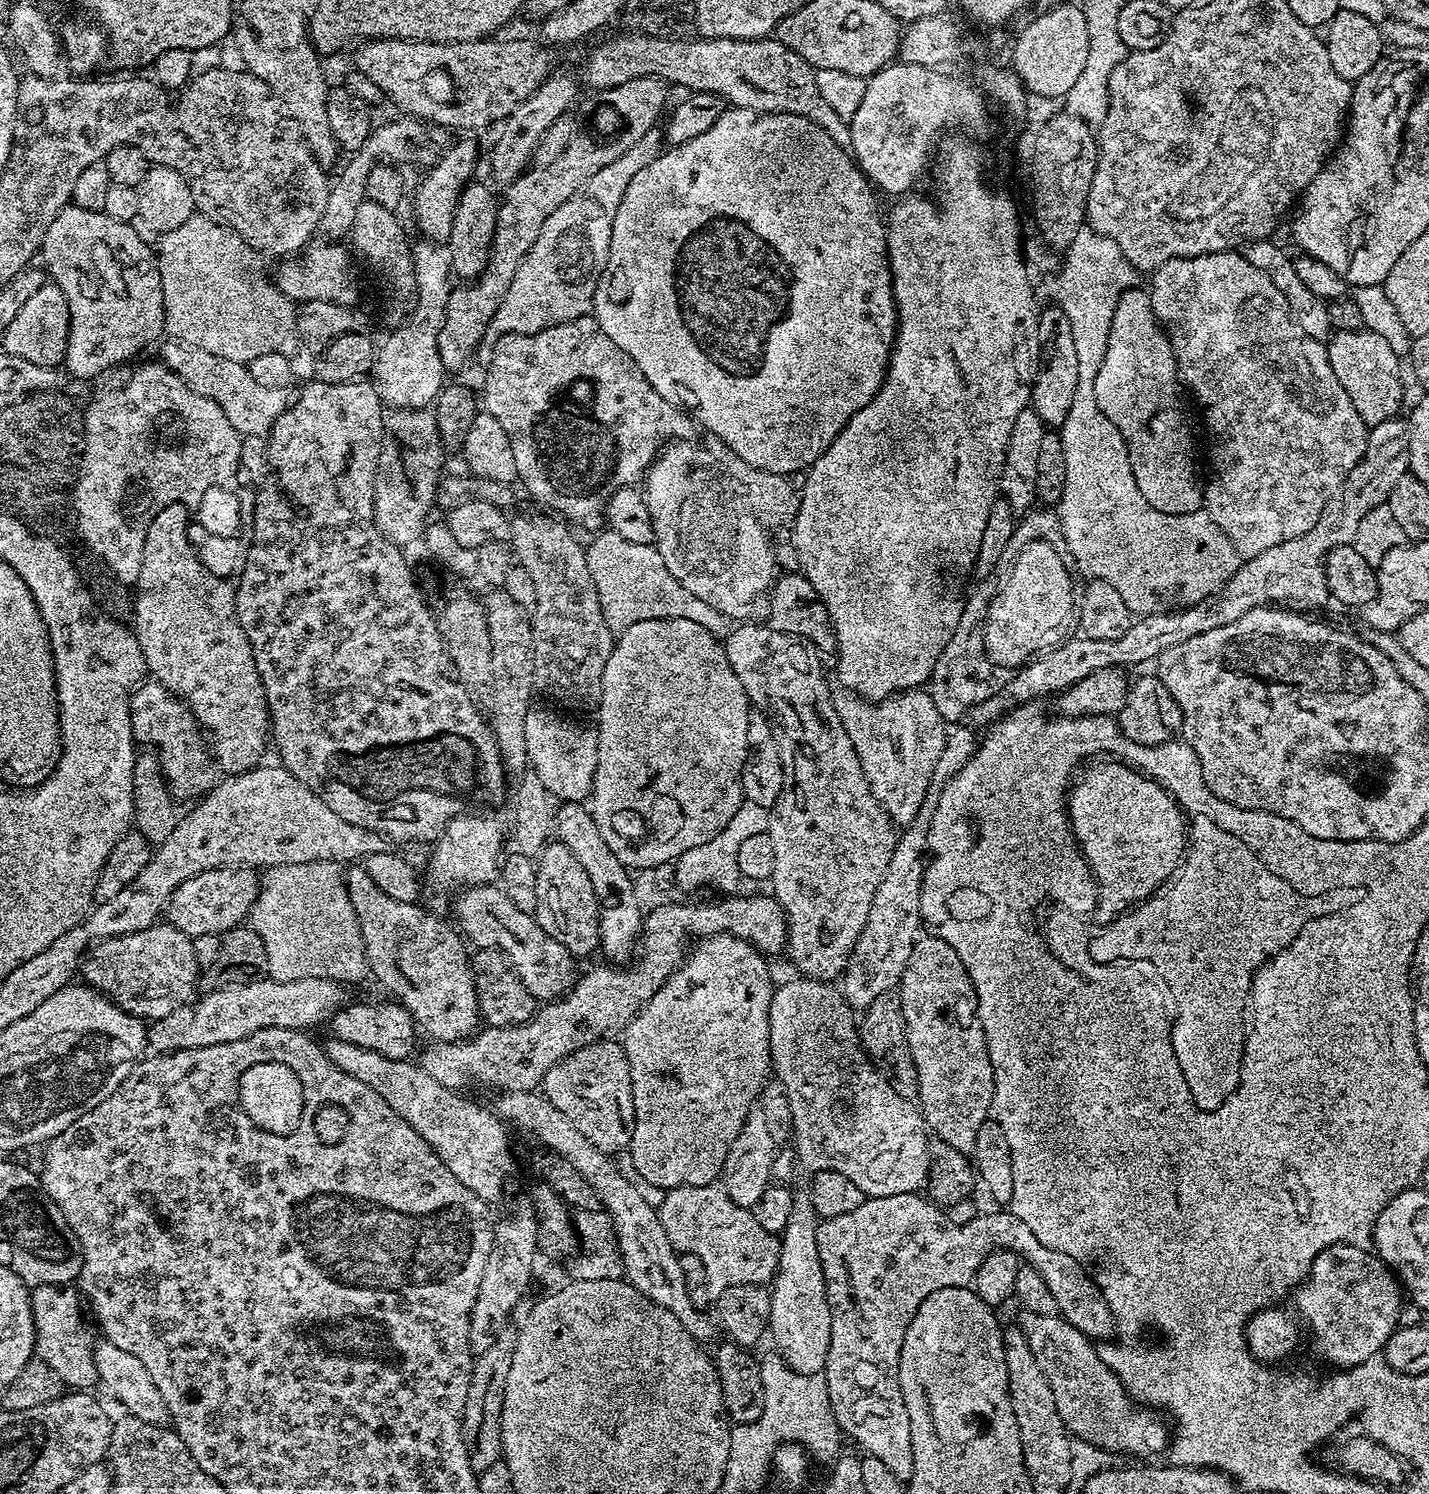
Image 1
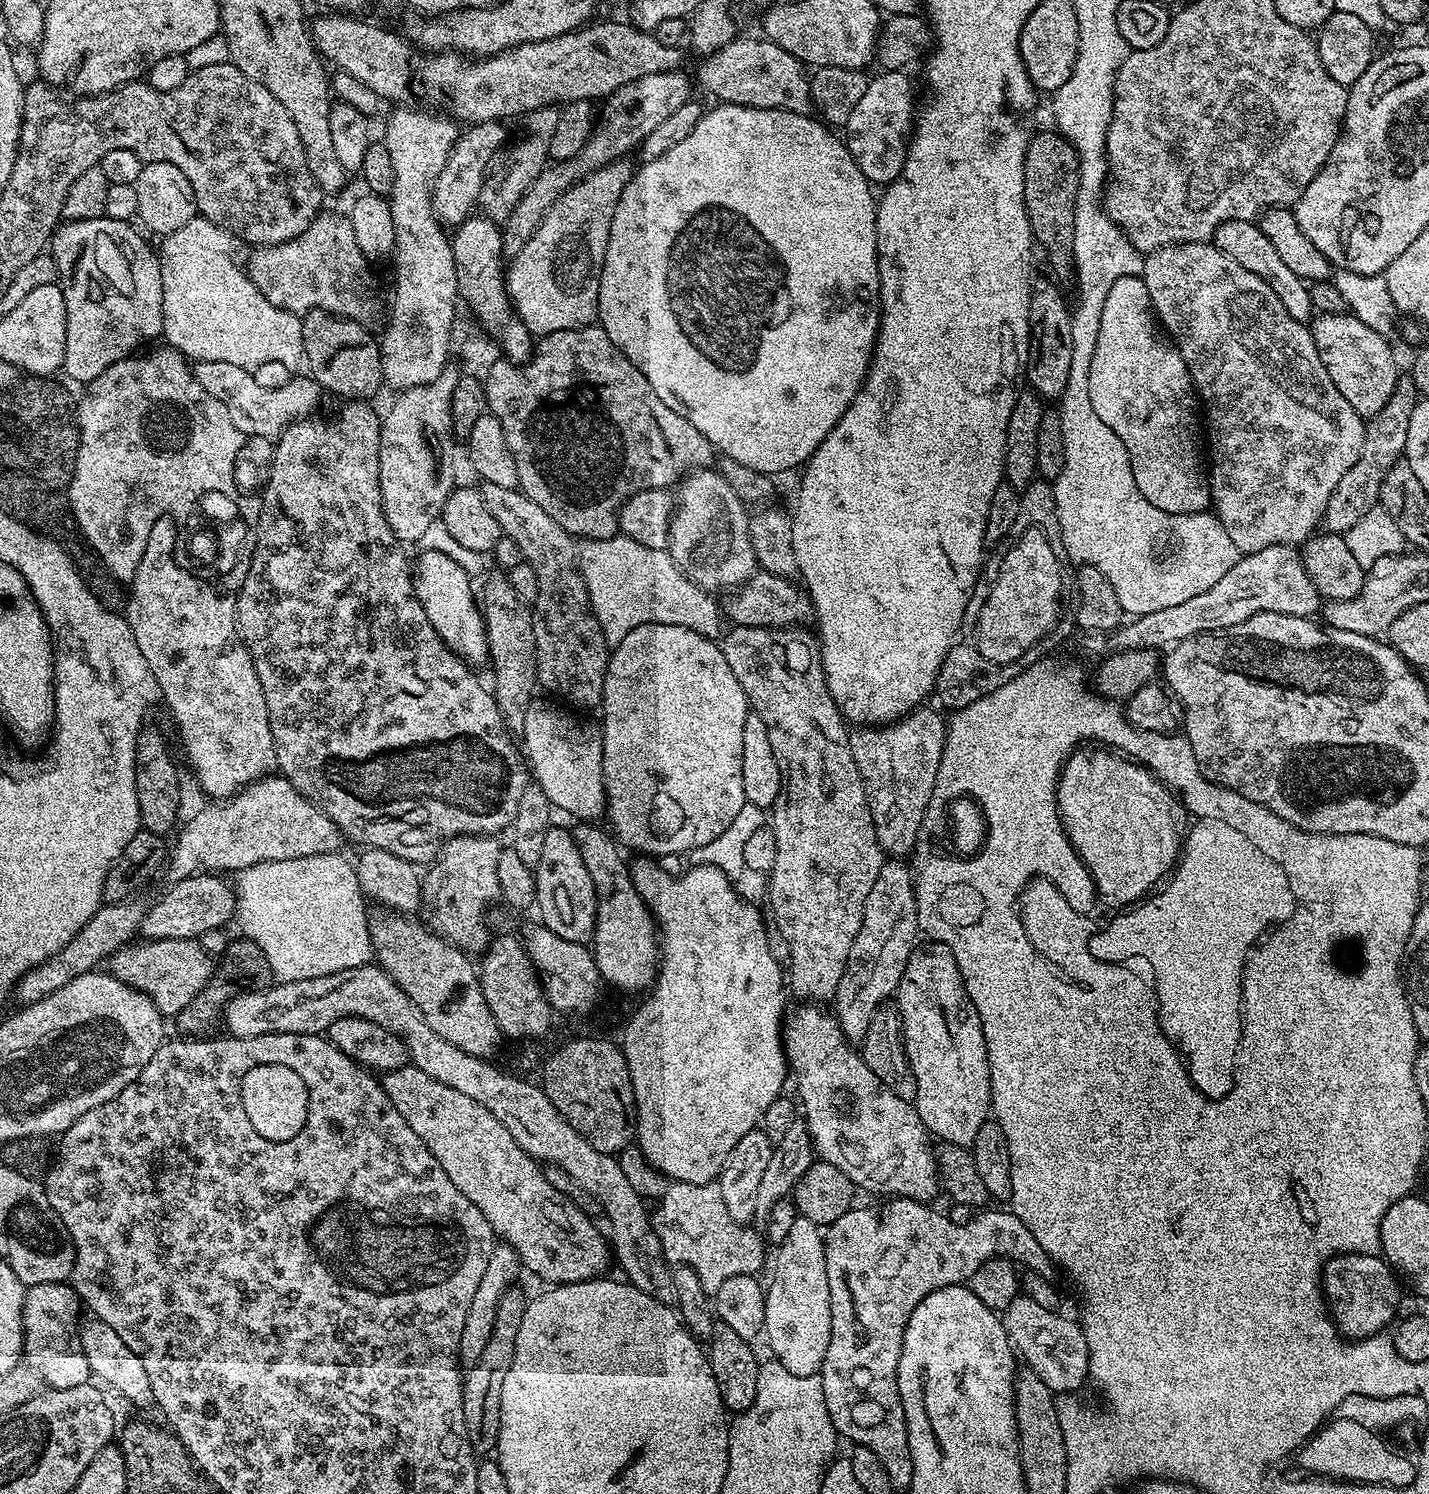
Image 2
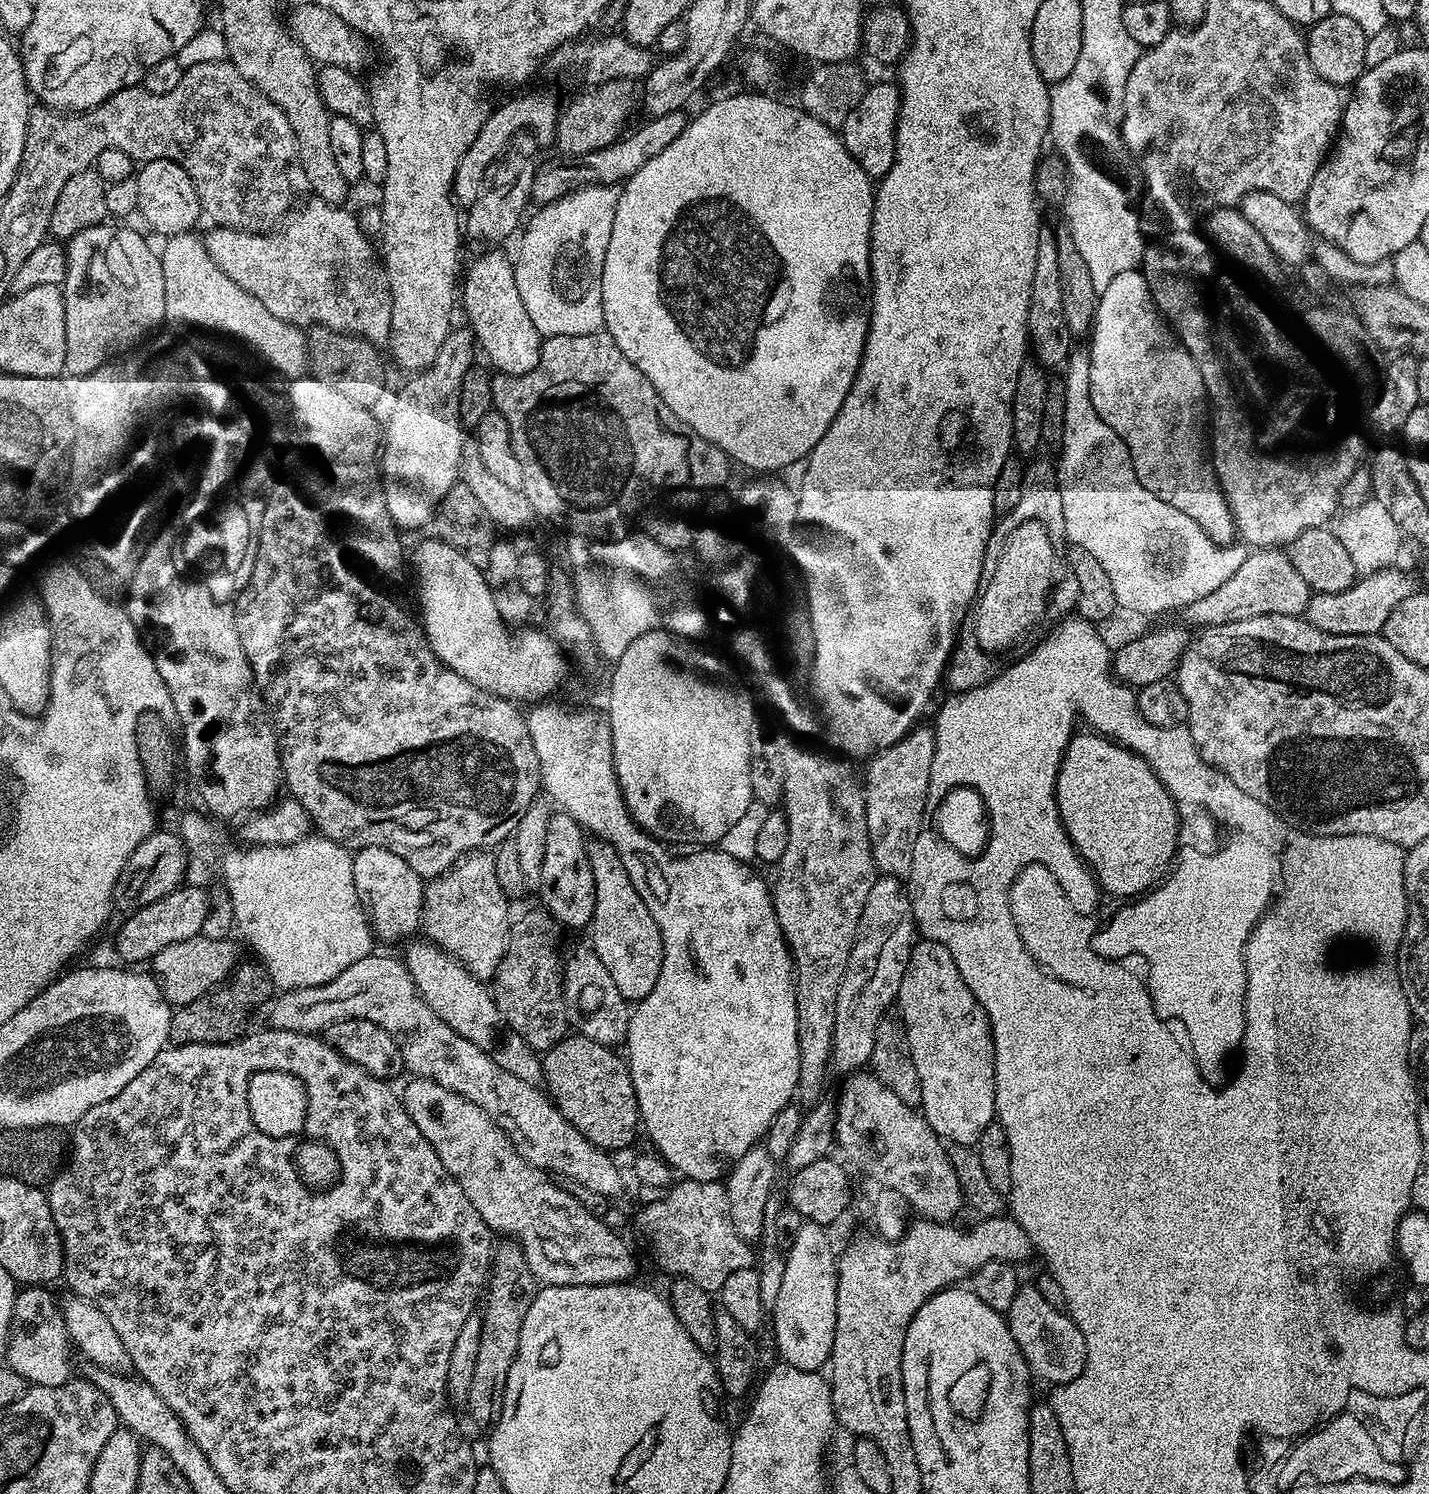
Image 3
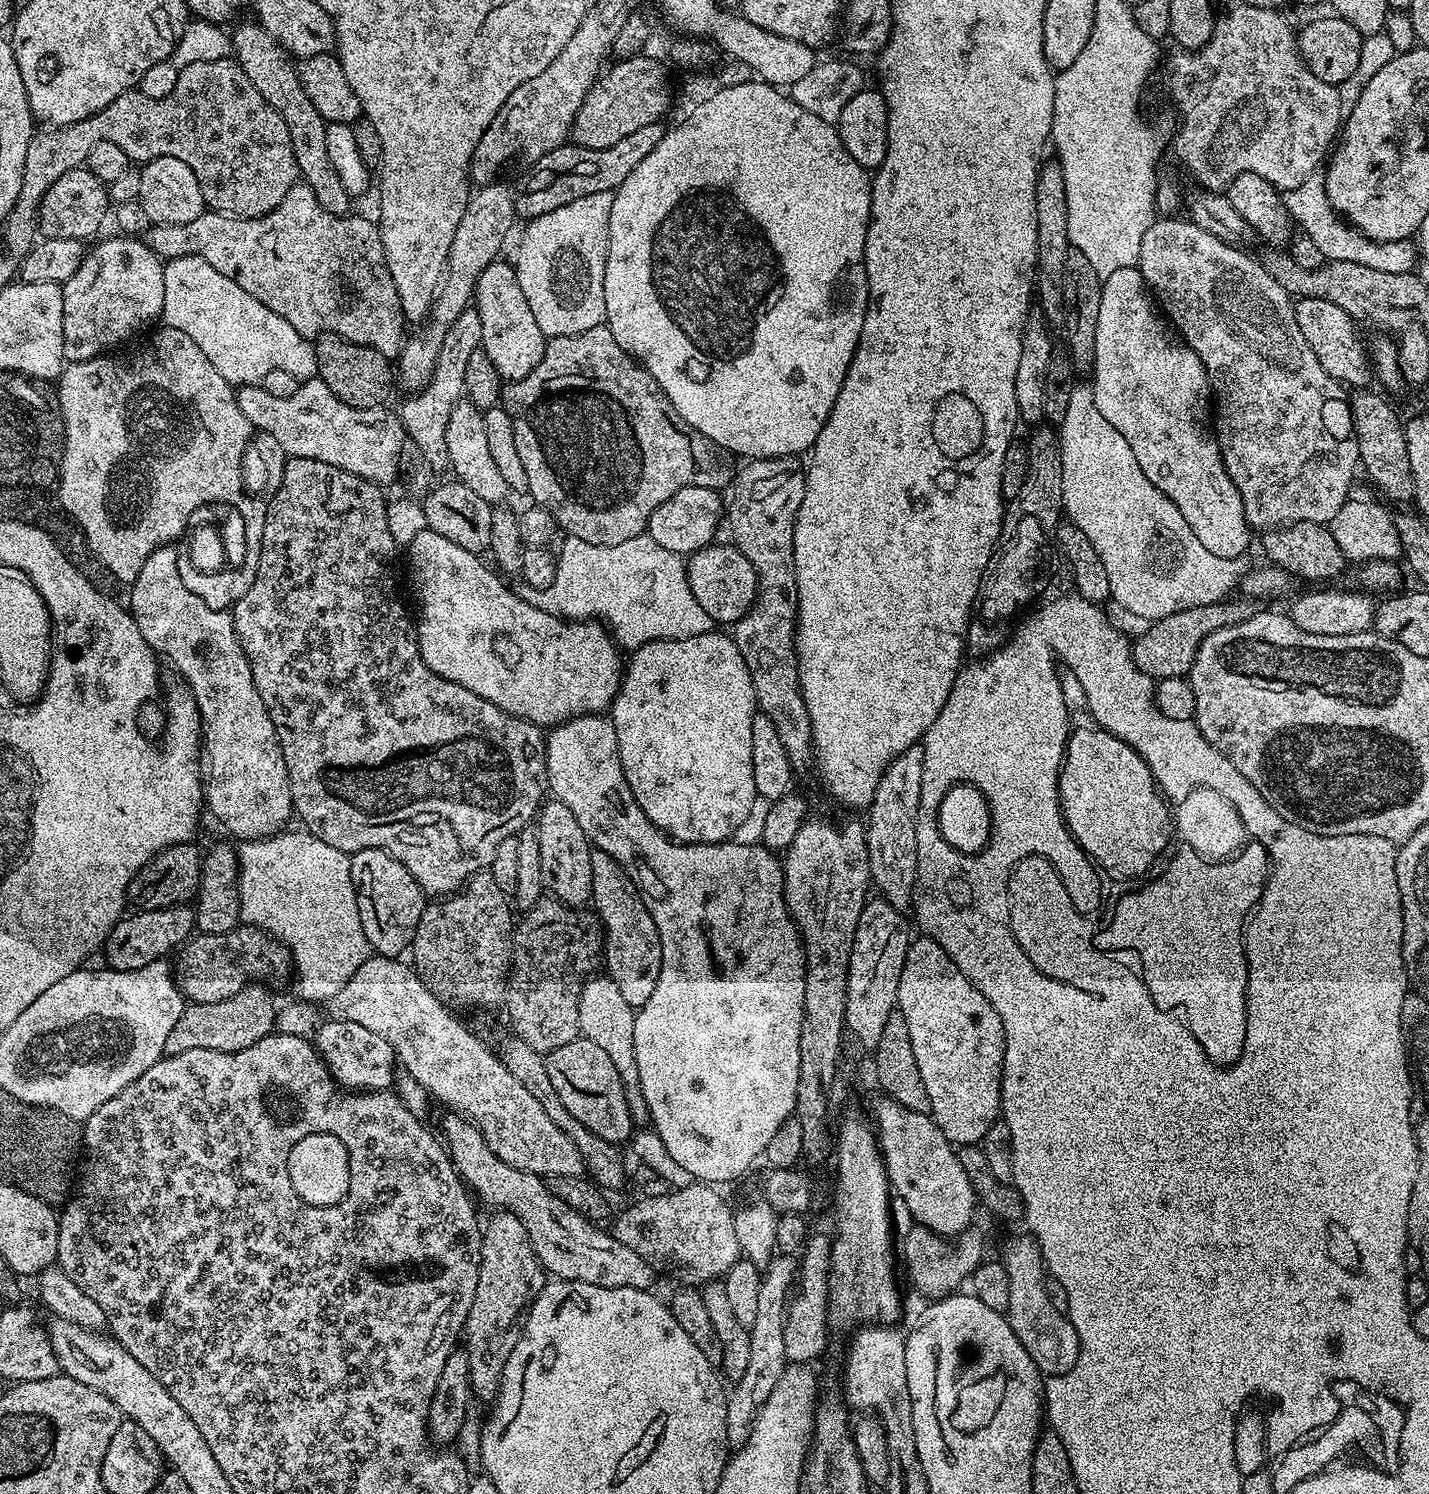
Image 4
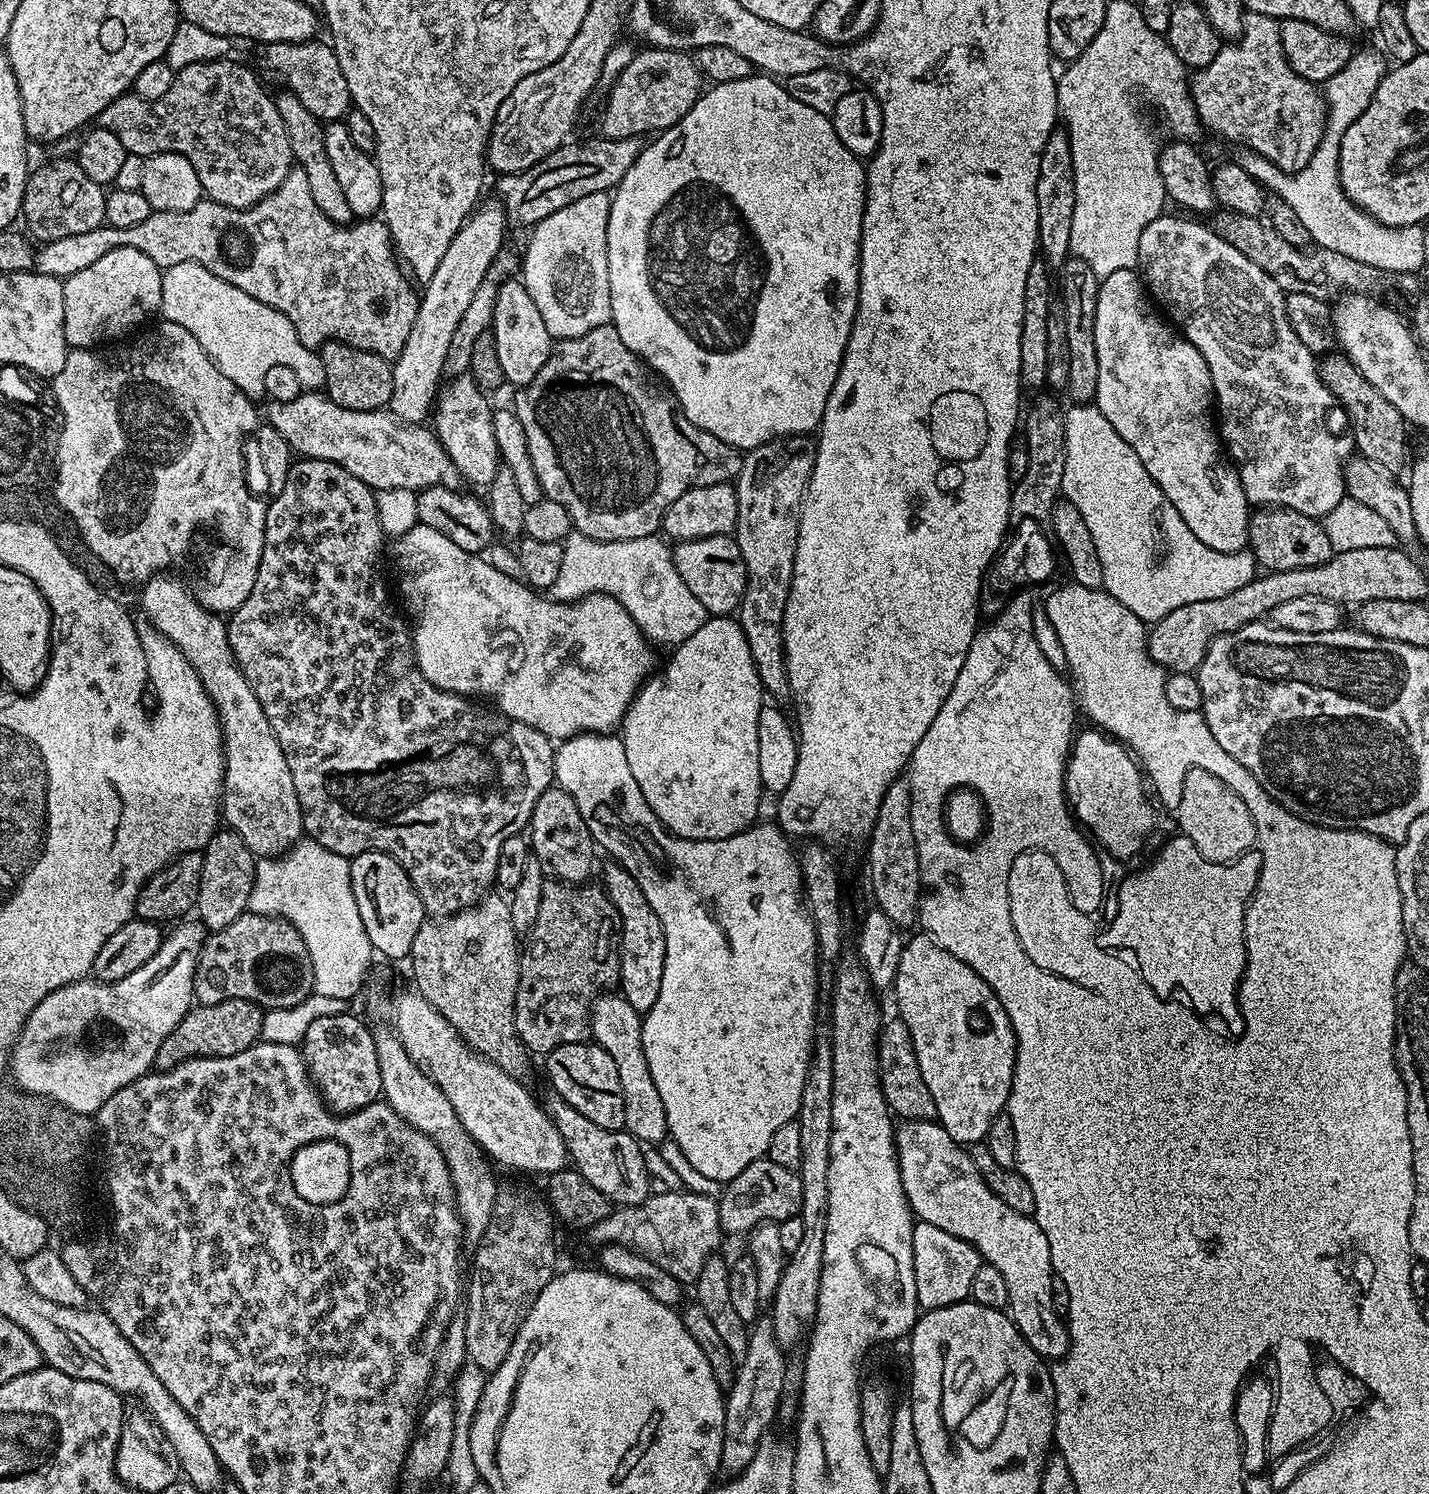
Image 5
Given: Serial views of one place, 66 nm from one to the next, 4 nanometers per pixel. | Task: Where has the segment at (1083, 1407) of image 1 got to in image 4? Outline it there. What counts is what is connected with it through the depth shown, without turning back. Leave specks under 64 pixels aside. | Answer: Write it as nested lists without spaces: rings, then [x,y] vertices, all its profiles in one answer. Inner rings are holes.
[[[1031,1235],[1016,1236],[1004,1248],[1002,1262],[1006,1266],[1006,1274],[1010,1274],[1010,1306],[1006,1313],[1010,1330],[1026,1346],[1026,1354],[1034,1358],[1045,1377],[1061,1376],[1078,1362],[1080,1343],[1074,1326],[1067,1315],[1050,1302],[1050,1293],[1046,1291],[1049,1275],[1044,1266],[1038,1242]]]

